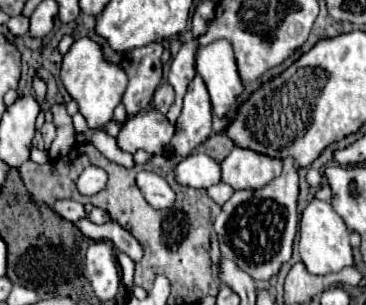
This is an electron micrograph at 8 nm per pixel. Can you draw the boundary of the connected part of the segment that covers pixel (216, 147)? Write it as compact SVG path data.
M213 134L209 138L209 142L199 146L199 150L207 150L209 156L213 156L213 158L225 158L227 152L231 152L231 148L233 148L231 140L227 136L217 136L217 134Z

